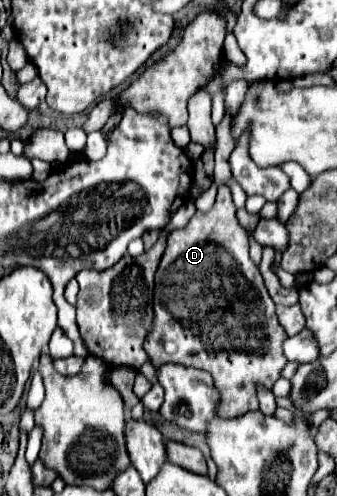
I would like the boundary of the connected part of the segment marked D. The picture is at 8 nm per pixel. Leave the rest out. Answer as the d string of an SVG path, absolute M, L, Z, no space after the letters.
M221 184L215 206L209 212L197 212L185 228L173 230L167 236L167 248L155 274L155 326L153 332L147 334L145 352L151 356L155 368L167 362L175 362L207 370L213 376L217 390L221 392L221 404L217 410L219 416L235 418L259 408L257 386L271 390L279 380L281 370L287 364L285 354L281 352L285 338L287 334L277 320L275 304L263 284L261 272L249 258L247 232L235 216L231 190L227 184Z

